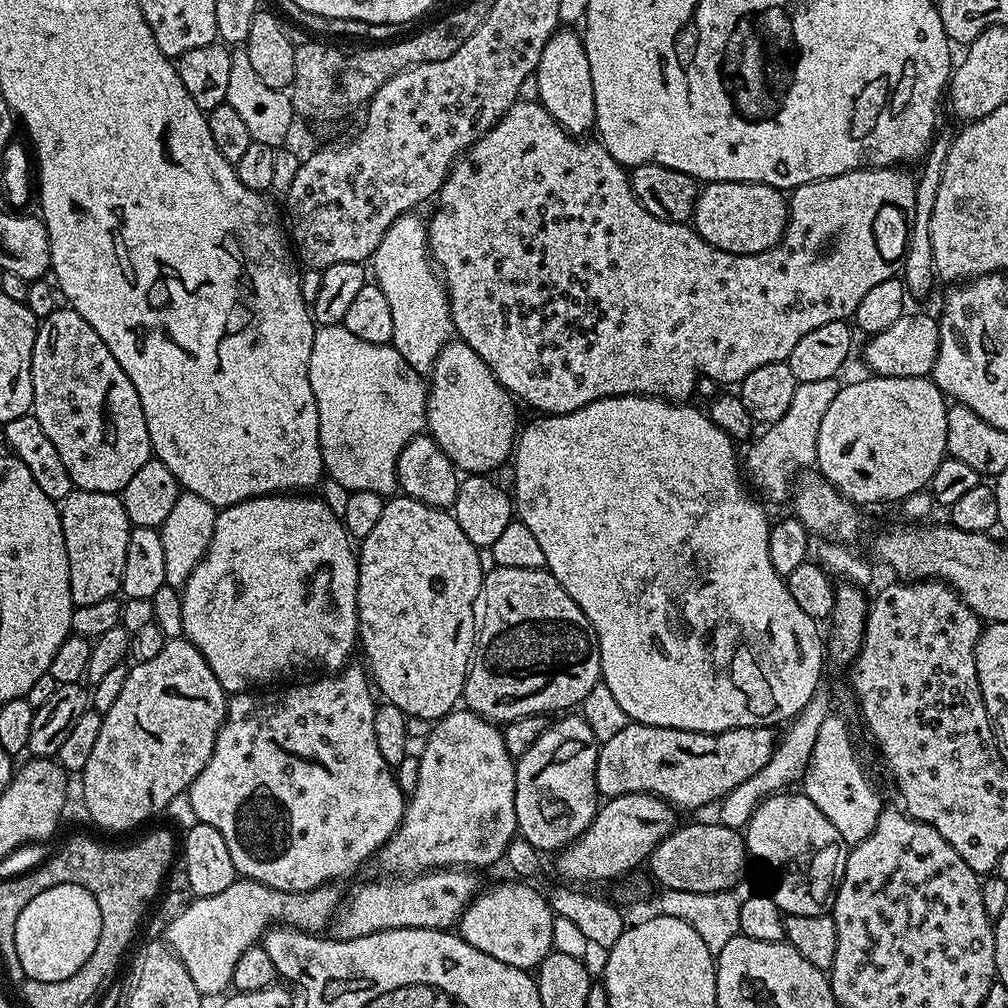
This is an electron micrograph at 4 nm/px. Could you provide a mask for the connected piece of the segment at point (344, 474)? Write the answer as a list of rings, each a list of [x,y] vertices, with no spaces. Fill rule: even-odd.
[[[320,326],[317,327],[314,334],[314,346],[310,346],[310,390],[314,390],[314,398],[318,406],[318,438],[320,439],[320,449],[322,450],[322,462],[324,463],[324,471],[336,484],[344,487],[345,493],[361,492],[362,490],[370,490],[374,494],[388,498],[397,491],[396,482],[396,463],[398,462],[398,454],[402,454],[402,450],[406,446],[406,442],[410,442],[415,436],[421,435],[425,431],[426,421],[428,418],[428,391],[426,389],[426,380],[421,373],[416,372],[409,362],[399,354],[398,350],[391,344],[375,344],[374,342],[362,342],[362,338],[354,338],[354,334],[350,334],[342,326]]]

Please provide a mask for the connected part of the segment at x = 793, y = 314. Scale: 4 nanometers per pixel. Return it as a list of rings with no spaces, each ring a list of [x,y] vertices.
[[[517,99],[515,104],[510,105],[504,116],[501,117],[494,127],[490,129],[484,136],[479,136],[475,142],[465,150],[463,156],[457,159],[452,165],[452,169],[448,172],[448,176],[444,179],[444,184],[441,185],[438,193],[438,199],[435,201],[436,213],[432,217],[427,217],[427,233],[428,233],[428,254],[431,262],[438,269],[439,275],[442,277],[444,287],[447,288],[449,310],[452,315],[452,322],[455,328],[455,335],[463,340],[466,346],[470,346],[470,350],[474,350],[474,354],[478,354],[478,358],[482,358],[482,362],[486,362],[486,366],[490,366],[490,370],[496,375],[496,380],[508,392],[512,393],[513,397],[521,405],[529,404],[532,408],[537,408],[535,411],[540,414],[549,416],[557,416],[558,414],[570,414],[574,410],[578,410],[582,406],[586,406],[595,400],[602,398],[610,398],[611,396],[658,396],[661,400],[670,400],[673,402],[684,402],[689,399],[696,391],[696,382],[698,377],[707,378],[719,382],[721,385],[732,384],[739,385],[741,380],[746,378],[746,374],[750,374],[750,370],[758,370],[758,366],[766,366],[770,362],[785,362],[788,359],[790,350],[794,350],[794,345],[798,343],[798,338],[802,338],[802,334],[810,334],[810,330],[818,330],[818,326],[826,326],[826,322],[834,322],[835,320],[848,320],[855,317],[858,310],[858,302],[862,302],[862,298],[874,286],[878,286],[878,282],[886,282],[893,279],[901,271],[902,261],[904,259],[904,251],[907,249],[907,242],[910,238],[911,222],[914,218],[915,210],[915,190],[917,186],[917,177],[915,175],[904,172],[903,167],[893,166],[890,168],[859,168],[858,170],[850,170],[846,174],[838,174],[830,178],[822,178],[815,180],[809,184],[803,184],[797,188],[791,189],[788,201],[788,225],[782,234],[782,238],[775,244],[774,247],[766,249],[758,254],[750,254],[749,256],[732,256],[729,252],[717,253],[714,246],[710,246],[700,236],[697,236],[695,227],[685,226],[684,224],[676,224],[673,220],[659,220],[654,218],[654,214],[650,214],[650,210],[643,208],[640,203],[634,198],[632,187],[628,181],[629,173],[626,171],[623,164],[620,164],[610,155],[603,144],[595,139],[588,140],[577,138],[568,133],[561,124],[546,111],[542,105],[536,100]]]

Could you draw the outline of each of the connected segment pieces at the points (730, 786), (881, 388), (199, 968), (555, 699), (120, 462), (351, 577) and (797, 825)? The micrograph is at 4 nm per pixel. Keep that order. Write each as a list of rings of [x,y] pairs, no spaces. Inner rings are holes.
[[[630,722],[610,741],[601,743],[596,763],[596,790],[604,798],[621,796],[627,792],[648,792],[651,796],[660,796],[677,809],[704,808],[712,803],[715,805],[729,796],[742,782],[746,782],[746,778],[754,778],[754,774],[758,774],[758,770],[770,762],[770,754],[774,754],[778,743],[777,733],[774,733],[772,728],[687,732]]]
[[[869,374],[862,382],[855,382],[854,385],[843,385],[836,393],[830,406],[827,407],[826,414],[823,415],[822,426],[819,427],[818,433],[815,467],[824,479],[830,481],[846,499],[851,500],[857,506],[863,506],[863,504],[880,504],[883,500],[902,502],[905,498],[914,495],[916,492],[925,491],[931,485],[934,478],[934,470],[938,470],[938,466],[946,459],[948,450],[946,446],[946,414],[949,407],[949,401],[946,399],[944,393],[941,392],[940,387],[937,386],[935,380],[928,376],[898,378],[897,376]]]
[[[237,878],[222,890],[222,894],[210,894],[185,903],[178,918],[170,922],[166,943],[182,966],[186,966],[201,997],[219,997],[229,991],[234,962],[238,962],[246,950],[257,947],[269,928],[291,926],[302,932],[323,933],[342,904],[336,888],[339,887],[325,886],[312,892],[283,892],[253,880]]]
[[[498,568],[493,572],[484,574],[484,584],[480,587],[479,603],[482,607],[478,612],[478,631],[476,634],[476,646],[472,650],[472,662],[468,665],[466,682],[464,683],[464,695],[462,704],[465,709],[474,714],[478,714],[483,720],[491,720],[497,726],[509,724],[514,718],[526,718],[527,716],[544,716],[548,712],[560,714],[565,710],[575,709],[580,706],[586,698],[586,694],[594,689],[596,683],[602,680],[600,675],[600,647],[594,626],[582,614],[578,602],[566,594],[566,590],[554,578],[552,573],[544,568],[535,568],[534,570],[518,570],[517,568]]]
[[[58,306],[54,310],[54,314],[45,316],[39,321],[32,355],[32,385],[34,394],[32,395],[31,415],[36,416],[42,430],[46,430],[46,438],[50,438],[50,442],[54,442],[54,450],[58,450],[58,455],[66,465],[73,485],[79,491],[123,493],[126,482],[130,482],[130,478],[134,478],[134,474],[138,474],[138,470],[142,470],[142,466],[146,466],[146,462],[153,459],[150,430],[146,430],[146,414],[142,414],[142,402],[138,402],[138,390],[134,390],[134,382],[130,382],[130,378],[126,378],[126,370],[122,370],[122,366],[118,366],[118,358],[114,358],[114,354],[110,354],[110,346],[106,346],[106,342],[102,342],[102,338],[98,338],[98,330],[94,330],[94,326],[90,326],[90,322],[86,322],[86,318],[82,318],[82,314],[78,314],[73,308]]]
[[[273,494],[255,496],[246,502],[238,502],[229,508],[217,511],[214,522],[214,534],[210,538],[210,546],[203,560],[194,566],[190,578],[185,582],[181,595],[183,639],[188,640],[206,658],[210,670],[214,670],[214,678],[229,694],[246,692],[257,686],[264,686],[267,680],[280,682],[283,676],[296,672],[299,668],[320,668],[316,670],[339,670],[349,663],[348,655],[358,644],[360,623],[358,622],[358,563],[354,551],[353,537],[344,528],[344,521],[324,500],[312,496],[316,494]]]
[[[781,790],[757,803],[742,832],[748,855],[768,879],[767,891],[780,911],[794,914],[831,913],[842,874],[846,870],[849,844],[834,830],[830,818],[800,790]]]

